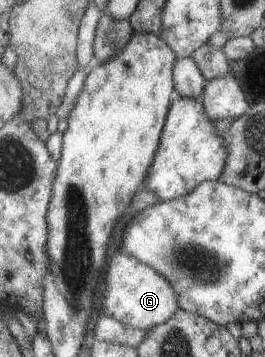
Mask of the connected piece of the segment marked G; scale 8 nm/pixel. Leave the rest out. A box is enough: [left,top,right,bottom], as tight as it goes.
[102,251,177,329]

